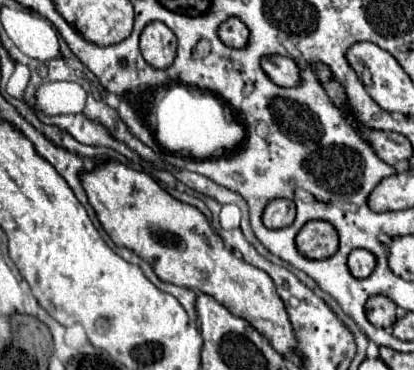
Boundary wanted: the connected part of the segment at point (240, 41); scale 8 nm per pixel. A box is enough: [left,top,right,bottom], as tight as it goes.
[217,18,249,48]

